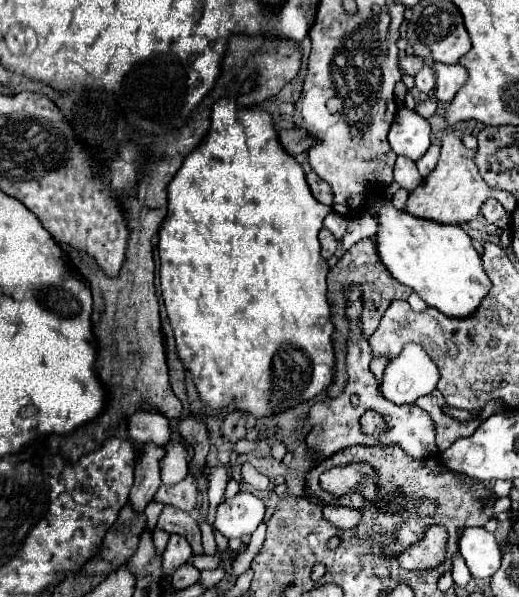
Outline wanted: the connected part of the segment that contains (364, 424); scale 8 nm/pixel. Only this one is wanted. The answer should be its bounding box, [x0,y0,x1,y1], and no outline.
[361,411,387,435]

